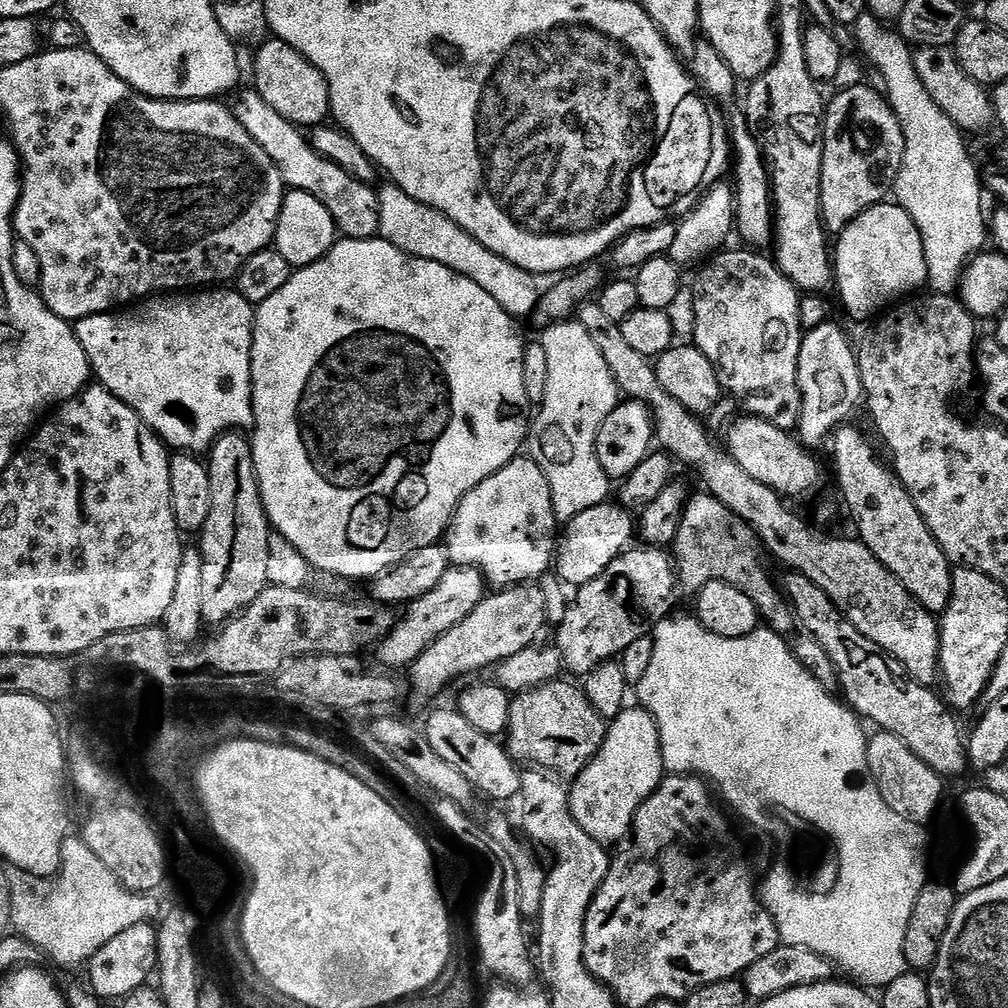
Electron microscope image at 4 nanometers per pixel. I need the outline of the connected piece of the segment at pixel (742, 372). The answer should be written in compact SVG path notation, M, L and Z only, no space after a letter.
M756 250L728 251L711 257L695 273L696 285L690 288L696 323L694 343L702 350L702 354L706 354L706 358L710 358L721 389L739 401L747 415L757 416L783 432L791 433L800 423L798 358L802 329L798 310L801 293L790 282L790 278L782 274L775 259L768 257L767 260L764 254Z

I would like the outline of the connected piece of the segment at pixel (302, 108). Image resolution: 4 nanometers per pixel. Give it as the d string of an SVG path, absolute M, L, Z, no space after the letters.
M268 38L255 49L256 84L254 90L286 122L301 130L321 127L329 119L332 103L326 78L294 46L284 40Z

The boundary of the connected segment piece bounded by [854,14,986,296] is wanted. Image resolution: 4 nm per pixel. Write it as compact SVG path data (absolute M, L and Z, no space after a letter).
M865 14L858 18L858 22L854 25L854 33L857 49L861 53L864 51L863 59L880 71L880 76L884 79L882 91L902 126L904 153L894 185L895 203L899 204L902 210L906 210L906 214L910 214L914 226L918 226L918 234L922 234L922 250L926 256L928 271L927 287L937 296L953 295L959 289L960 278L968 267L969 260L986 244L986 212L984 216L984 204L980 201L981 169L976 169L976 164L972 161L967 146L964 145L965 133L960 131L926 92L915 70L913 49L900 37L899 31L876 16Z

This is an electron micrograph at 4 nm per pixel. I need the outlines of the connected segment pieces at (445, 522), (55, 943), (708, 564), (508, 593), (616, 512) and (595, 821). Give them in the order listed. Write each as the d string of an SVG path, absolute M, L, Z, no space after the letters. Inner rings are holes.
M379 238L371 240L337 239L331 250L328 251L328 255L310 266L295 269L290 282L286 282L286 286L282 286L282 290L278 290L278 294L266 298L266 302L258 305L256 325L252 331L252 419L254 431L250 436L256 477L260 483L260 493L268 515L269 525L275 529L279 536L286 538L286 542L290 542L290 546L294 546L298 550L298 554L302 554L302 558L306 558L306 562L313 570L317 573L325 572L328 576L341 576L344 580L365 580L365 582L371 582L376 577L383 576L385 572L398 566L406 558L410 558L410 554L414 554L431 544L440 544L445 539L448 525L452 522L452 515L458 510L462 498L466 498L466 494L470 494L470 490L474 490L474 486L478 486L478 482L490 478L490 474L502 470L508 463L521 455L530 427L530 412L528 416L530 405L526 398L526 386L522 382L522 362L524 361L526 340L520 337L516 324L517 321L508 316L506 310L502 310L502 306L498 306L498 302L494 302L494 298L490 298L490 294L486 294L486 290L482 290L482 286L478 286L478 282L470 282L470 278L462 278L462 274L454 274L454 270L446 270L446 266L438 266L438 262L426 262L426 258L414 258L410 254L390 246L390 242Z
M72 834L64 840L60 871L51 878L40 878L33 888L12 901L12 928L15 935L28 941L64 968L87 965L110 938L118 938L122 930L138 926L136 914L142 908L158 906L155 895L132 892L92 850L83 837Z
M707 494L693 495L684 505L682 522L670 552L674 557L676 579L683 591L685 588L689 594L695 594L702 586L706 586L706 582L721 580L742 590L742 594L746 594L746 598L750 598L750 602L754 602L760 611L761 621L766 622L772 631L785 638L791 637L792 631L797 631L796 614L764 565L766 552L760 537L752 525L726 510L726 506L722 506L722 502L714 497Z
M535 583L513 584L512 587L485 595L480 603L454 630L446 630L410 666L412 692L420 700L432 700L451 680L459 676L472 676L483 668L495 669L506 658L522 654L533 647L544 628L548 616L548 600ZM493 595L493 596L492 596Z
M605 502L584 510L576 518L567 521L559 535L554 572L570 588L585 585L602 575L610 562L616 560L629 547L635 528L633 515L617 503Z
M625 707L618 718L607 725L596 757L571 781L568 801L572 817L590 838L612 846L615 840L623 836L625 839L631 833L636 811L654 794L665 775L656 719L642 707Z

